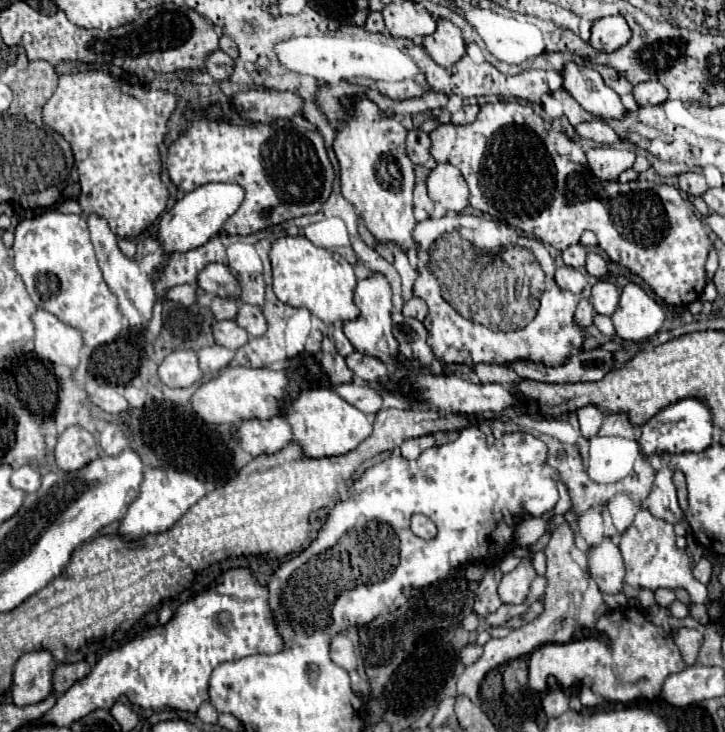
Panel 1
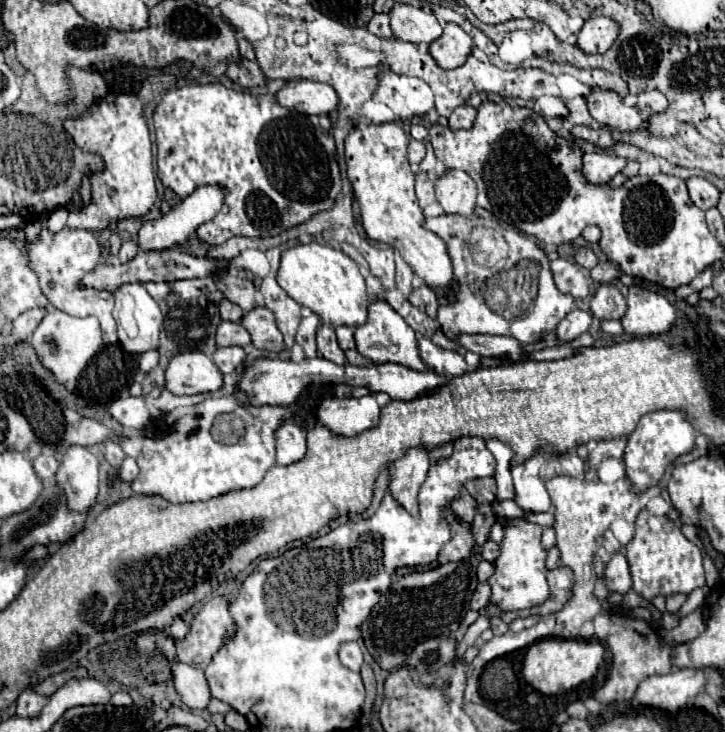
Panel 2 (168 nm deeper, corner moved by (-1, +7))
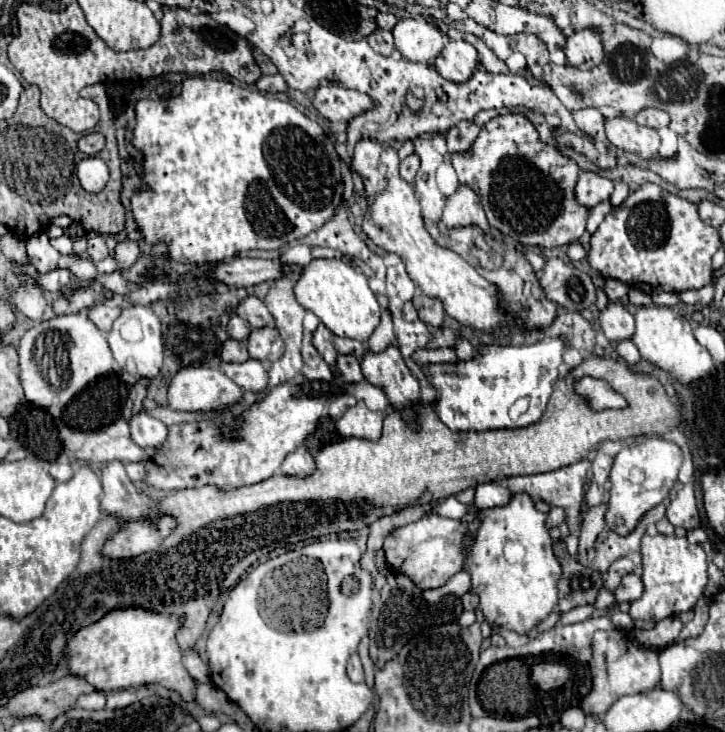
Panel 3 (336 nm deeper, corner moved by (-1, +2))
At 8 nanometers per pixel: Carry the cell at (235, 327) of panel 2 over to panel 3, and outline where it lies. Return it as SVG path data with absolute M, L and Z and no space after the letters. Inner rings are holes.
M227 339L223 343L223 351L221 351L221 359L225 363L243 363L249 359L247 353L247 345L243 341L235 341L235 339Z

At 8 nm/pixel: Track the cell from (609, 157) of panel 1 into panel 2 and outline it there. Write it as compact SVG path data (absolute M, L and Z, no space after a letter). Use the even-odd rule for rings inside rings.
M587 152L583 154L583 174L589 182L611 182L611 178L621 172L627 164L627 158L613 156L607 152Z

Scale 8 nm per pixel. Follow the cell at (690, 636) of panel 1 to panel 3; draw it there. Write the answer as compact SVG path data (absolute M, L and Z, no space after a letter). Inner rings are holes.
M701 599L701 601L695 605L695 617L693 617L689 623L683 625L681 635L675 639L675 643L677 643L677 641L685 641L685 639L689 639L689 637L697 637L697 635L701 635L703 629L705 629L707 617L709 617L707 613L709 613L709 607L707 607L707 603Z

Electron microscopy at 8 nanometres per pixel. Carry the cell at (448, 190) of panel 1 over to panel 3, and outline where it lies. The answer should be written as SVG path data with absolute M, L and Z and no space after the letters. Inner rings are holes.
M461 185L457 189L457 193L447 199L441 221L447 229L477 225L485 233L489 231L489 223L487 223L483 205L481 205L477 193L473 189L467 189L467 185Z

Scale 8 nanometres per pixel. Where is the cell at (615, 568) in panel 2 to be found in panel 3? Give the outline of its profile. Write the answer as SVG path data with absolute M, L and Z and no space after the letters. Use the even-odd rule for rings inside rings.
M629 573L623 577L619 589L615 591L615 599L617 599L615 603L623 603L623 601L631 603L631 601L639 599L643 595L643 591L645 591L645 587L641 583L641 577L635 573Z

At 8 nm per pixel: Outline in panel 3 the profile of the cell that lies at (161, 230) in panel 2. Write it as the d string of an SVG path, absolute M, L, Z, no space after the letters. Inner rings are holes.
M129 239L117 243L117 247L115 247L115 261L117 261L119 269L129 269L137 259L139 259L137 243L133 243Z

